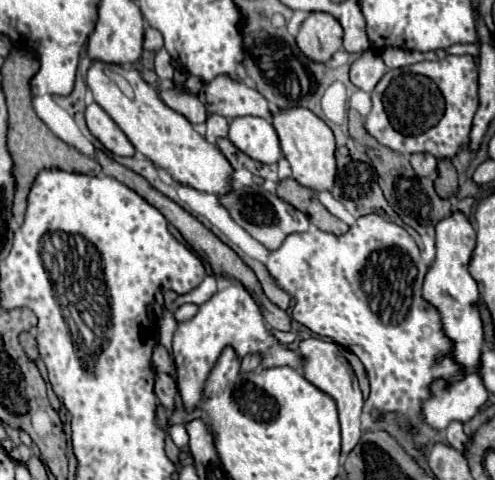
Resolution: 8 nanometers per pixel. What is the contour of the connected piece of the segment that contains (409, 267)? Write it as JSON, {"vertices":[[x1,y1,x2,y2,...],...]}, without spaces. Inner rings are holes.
{"vertices":[[368,214,368,216,358,218,356,224,342,236,334,236,334,234,322,232,316,226,312,226,308,232,290,234,278,250,270,252,270,256,266,260,266,268,268,268,268,272,272,276,272,280,276,282,276,286,282,288,284,292,288,292,298,302,298,310,296,310,296,304,295,310,292,310,292,318,296,322,300,322,302,326,312,330,316,336,330,338,332,342,344,346,344,348,353,352,360,359,366,372,368,372,368,380,370,380,370,394,364,400,364,412,380,410,380,412,402,412,404,416,418,416,422,402,430,396,428,394,428,384,432,382,434,376,436,378,442,376,442,378,448,378,448,380,458,380,462,376,460,366,448,356,450,354,450,340,442,332,442,324,440,324,438,312,428,302,424,302,424,298,422,298,422,280,424,280,424,274,426,274,428,268,426,268,426,264,420,258,420,250,418,250,416,242,412,240,412,236,402,226,396,226,396,224,388,222,382,216,378,216,378,214]]}

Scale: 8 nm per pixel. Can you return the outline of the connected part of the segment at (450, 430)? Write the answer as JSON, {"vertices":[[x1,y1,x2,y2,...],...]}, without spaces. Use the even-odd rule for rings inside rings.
{"vertices":[[452,422,452,424,446,428,446,438,448,438,448,444,450,444,452,448,460,450,460,452,466,448,466,444,468,444,468,440,470,440,470,438,464,434,460,422]]}

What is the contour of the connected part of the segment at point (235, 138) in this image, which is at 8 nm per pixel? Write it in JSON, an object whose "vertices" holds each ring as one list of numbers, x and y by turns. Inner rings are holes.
{"vertices":[[256,116,234,118,230,124,230,142,262,164,274,164,280,158,280,142,274,126]]}

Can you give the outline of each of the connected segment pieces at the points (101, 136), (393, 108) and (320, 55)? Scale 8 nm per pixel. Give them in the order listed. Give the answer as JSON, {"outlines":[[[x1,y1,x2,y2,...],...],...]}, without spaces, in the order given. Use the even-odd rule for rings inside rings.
{"outlines":[[[94,102,86,108,88,130,104,144,106,150,118,156,132,156,136,150,126,138,126,134,116,126,116,122]],[[468,54,464,56,446,56,444,60,424,60,412,66,388,70,382,80,372,90,372,112,366,116,366,130,374,136,382,146,398,152,398,154,416,154,428,152,438,160,452,160,462,146,468,144,472,118,478,110,478,68,476,60]],[[312,12,300,26,296,44,306,58,328,62,332,54,342,48,342,26,326,12]]]}

